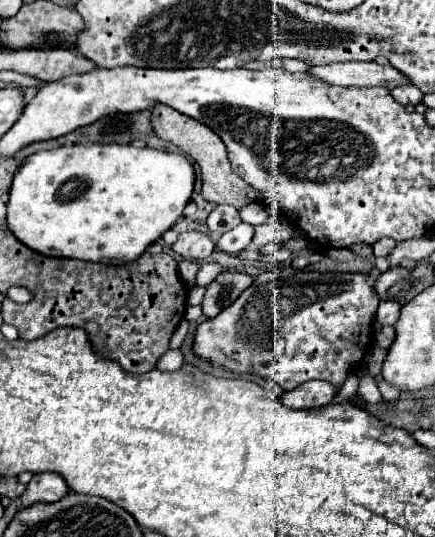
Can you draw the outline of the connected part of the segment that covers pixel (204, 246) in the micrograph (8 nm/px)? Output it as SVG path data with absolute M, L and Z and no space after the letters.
M183 232L173 244L173 250L185 260L205 260L215 250L215 244L207 234Z

